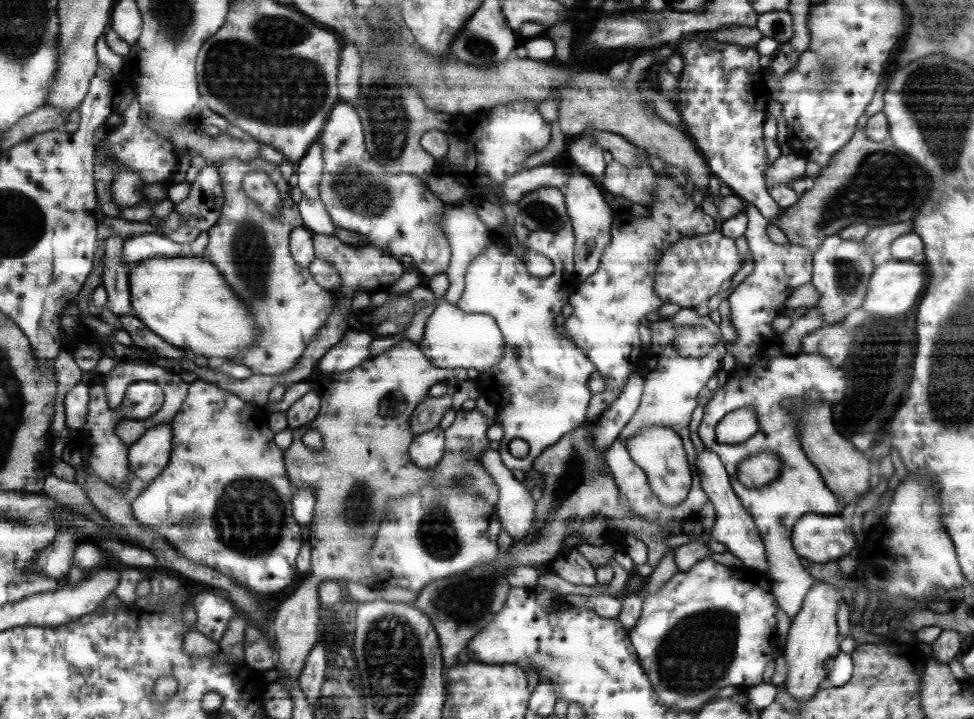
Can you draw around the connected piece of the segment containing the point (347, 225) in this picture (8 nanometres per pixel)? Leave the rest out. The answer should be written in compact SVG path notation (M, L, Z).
M336 104L332 108L331 118L321 136L323 146L323 175L321 178L319 195L329 212L333 223L338 228L351 230L366 236L368 243L376 248L383 248L400 260L402 256L410 256L414 260L414 266L427 282L437 274L444 274L451 262L450 241L442 234L442 230L436 224L438 212L444 208L444 204L434 196L434 193L426 186L424 179L413 174L391 174L376 162L371 154L364 148L364 134L362 134L363 121L358 112L348 104Z

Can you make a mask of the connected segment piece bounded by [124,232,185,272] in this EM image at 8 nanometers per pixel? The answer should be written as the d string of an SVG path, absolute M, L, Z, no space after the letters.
M156 233L141 234L126 241L125 261L131 272L139 262L146 259L184 257L183 244L171 241Z

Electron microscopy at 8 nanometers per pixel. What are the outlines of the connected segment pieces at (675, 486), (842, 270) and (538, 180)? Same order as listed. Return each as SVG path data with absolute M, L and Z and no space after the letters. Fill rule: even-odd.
M651 426L638 431L628 442L627 449L632 460L643 468L651 483L652 492L663 505L678 506L688 496L694 467L688 462L682 439L674 430L663 426Z
M839 235L827 236L821 246L813 252L811 282L820 292L819 303L815 307L823 312L826 325L844 322L850 311L862 306L873 268L873 260L863 242L847 241Z
M541 165L537 168L524 169L506 179L503 184L505 202L518 202L525 194L548 186L560 189L567 186L568 179L568 170L556 166Z

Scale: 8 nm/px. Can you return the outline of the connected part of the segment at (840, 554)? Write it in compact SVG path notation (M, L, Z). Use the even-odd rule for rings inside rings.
M804 516L795 525L792 532L792 543L800 557L811 563L825 564L826 562L839 561L849 552L858 548L857 539L852 528L844 522L841 516Z

